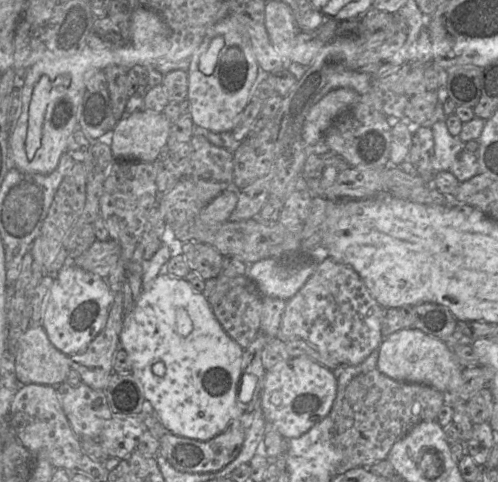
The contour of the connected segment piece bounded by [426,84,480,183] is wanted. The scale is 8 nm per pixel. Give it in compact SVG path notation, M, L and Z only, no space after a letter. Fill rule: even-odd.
M442 84L438 89L438 102L433 115L428 120L434 139L433 169L435 172L446 171L460 182L465 182L478 173L479 163L477 151L469 152L458 137L452 136L447 129L443 103L448 99L446 87Z

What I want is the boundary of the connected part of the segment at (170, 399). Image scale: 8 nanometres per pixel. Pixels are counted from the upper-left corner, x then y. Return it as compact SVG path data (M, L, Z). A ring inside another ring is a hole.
M161 272L149 283L149 289L142 291L133 310L124 316L119 339L144 398L170 433L208 441L241 420L245 411L238 401L237 390L244 349L223 331L206 297L196 292L185 278Z

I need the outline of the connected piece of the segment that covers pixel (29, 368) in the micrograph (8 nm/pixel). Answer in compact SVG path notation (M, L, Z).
M42 326L29 327L19 339L15 372L20 384L57 387L66 381L70 369L69 356L54 347Z

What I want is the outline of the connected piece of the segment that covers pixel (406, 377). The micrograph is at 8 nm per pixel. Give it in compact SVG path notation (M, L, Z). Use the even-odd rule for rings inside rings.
M415 327L402 328L383 338L378 350L376 368L393 380L429 385L442 393L452 391L461 385L463 366L458 362L452 348L446 342L427 335Z

